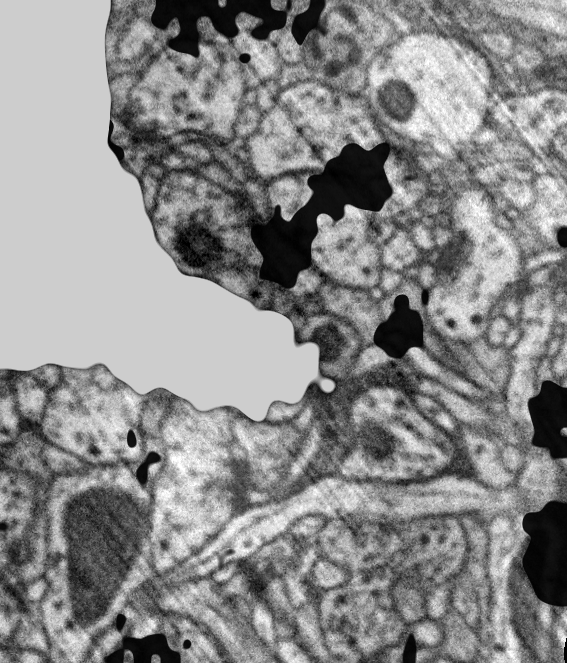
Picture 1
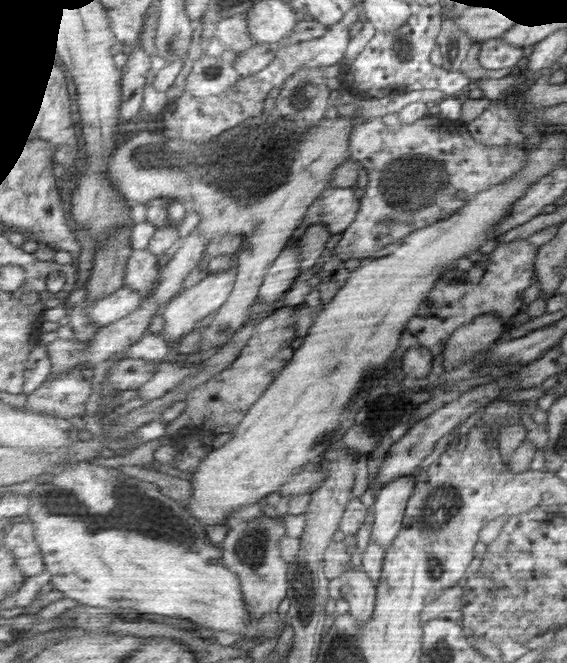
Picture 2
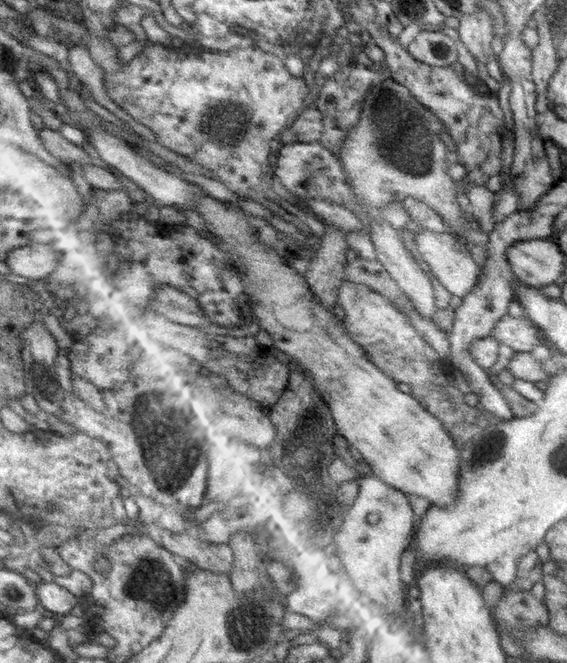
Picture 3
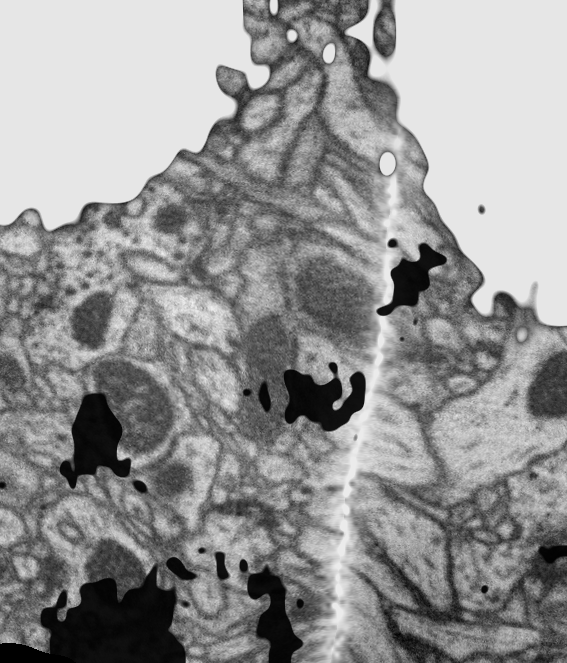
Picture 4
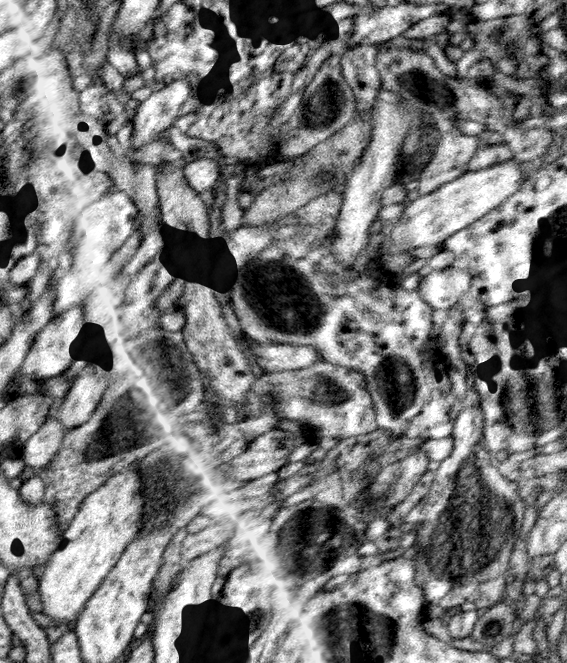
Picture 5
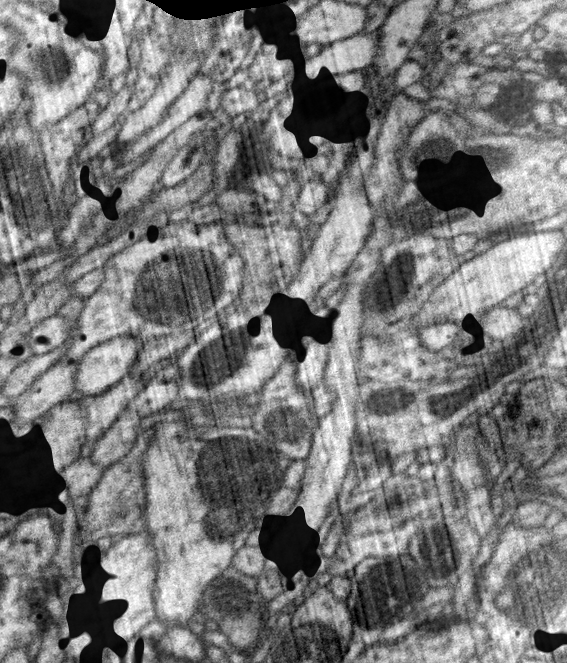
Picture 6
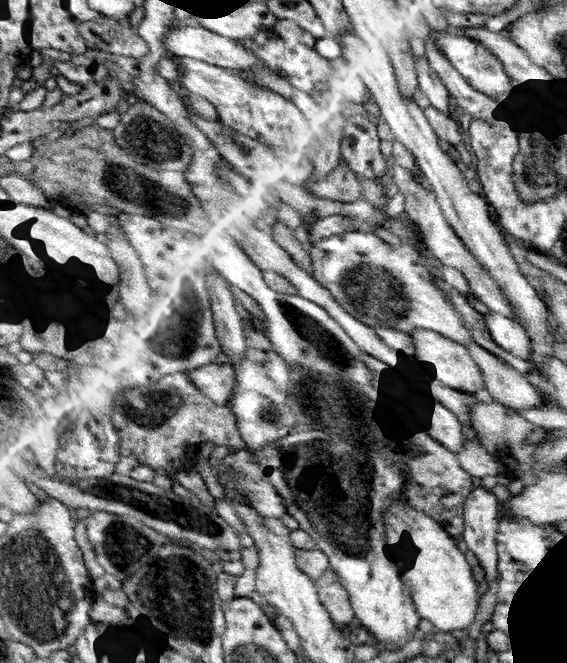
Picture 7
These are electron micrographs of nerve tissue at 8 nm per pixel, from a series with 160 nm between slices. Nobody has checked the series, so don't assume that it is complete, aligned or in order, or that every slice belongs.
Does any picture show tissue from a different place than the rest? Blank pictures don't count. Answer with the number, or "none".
1

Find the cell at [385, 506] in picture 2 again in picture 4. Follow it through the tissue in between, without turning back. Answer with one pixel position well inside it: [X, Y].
[183, 482]

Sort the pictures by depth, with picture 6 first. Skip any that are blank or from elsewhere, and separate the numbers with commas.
6, 7, 5, 4, 3, 2

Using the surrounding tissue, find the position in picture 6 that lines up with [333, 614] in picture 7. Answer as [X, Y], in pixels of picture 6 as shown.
[235, 611]

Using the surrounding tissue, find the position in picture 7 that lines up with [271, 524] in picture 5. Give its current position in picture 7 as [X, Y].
[217, 568]

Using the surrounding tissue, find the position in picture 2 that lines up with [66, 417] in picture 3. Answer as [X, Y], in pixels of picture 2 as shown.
[528, 502]

